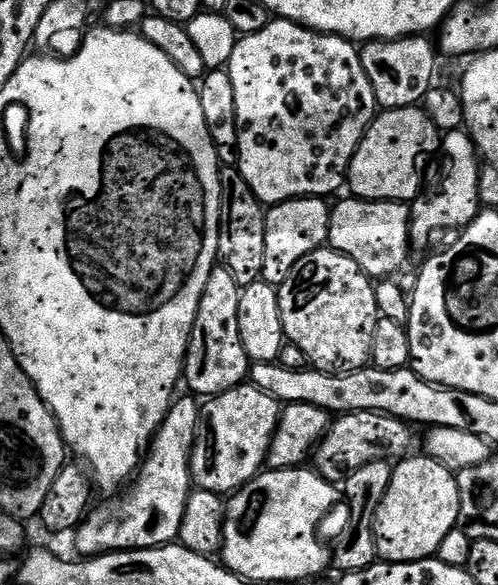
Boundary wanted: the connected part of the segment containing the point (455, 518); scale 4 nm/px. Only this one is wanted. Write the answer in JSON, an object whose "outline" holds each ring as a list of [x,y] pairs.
{"outline":[[[408,456],[394,463],[389,488],[375,508],[375,552],[384,562],[420,562],[423,558],[436,557],[441,540],[460,525],[459,479],[449,468],[426,456]]]}

